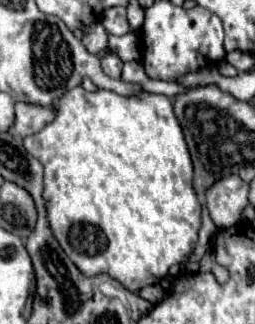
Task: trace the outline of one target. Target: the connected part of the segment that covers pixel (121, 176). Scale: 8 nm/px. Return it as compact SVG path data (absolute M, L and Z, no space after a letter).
M81 85L63 93L55 101L55 119L43 127L43 131L29 135L23 139L23 145L29 155L39 159L45 167L45 199L49 201L47 205L47 219L53 235L57 237L59 245L67 253L67 257L77 265L77 269L83 275L97 275L97 273L107 273L109 277L117 279L125 289L131 293L139 293L147 285L159 283L171 265L183 263L185 257L193 251L197 243L197 231L201 225L201 205L197 201L197 195L193 191L193 167L191 167L191 157L187 151L187 143L183 139L183 131L173 115L171 99L165 95L149 93L149 91L139 91L135 95L117 95L107 89L97 89L97 91L85 91Z

